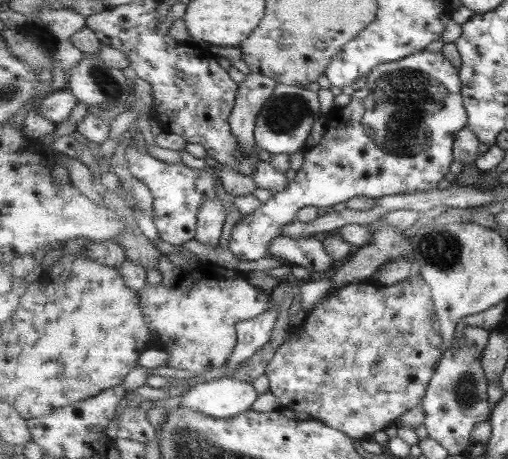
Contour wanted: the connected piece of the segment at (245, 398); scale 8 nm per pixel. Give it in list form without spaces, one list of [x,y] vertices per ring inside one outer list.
[[[224,376],[186,389],[181,404],[206,416],[228,419],[252,409],[260,395],[251,382]]]

